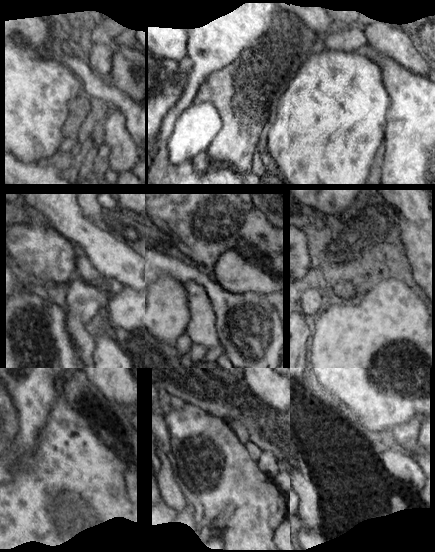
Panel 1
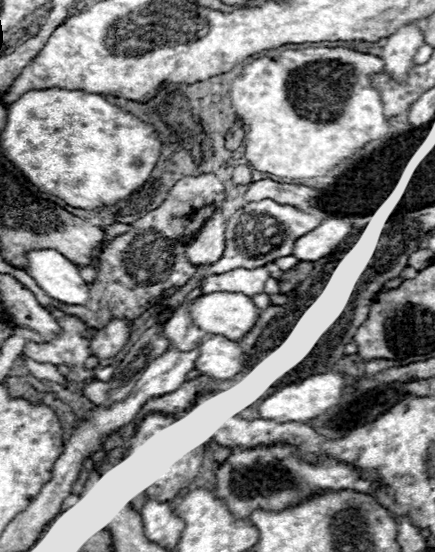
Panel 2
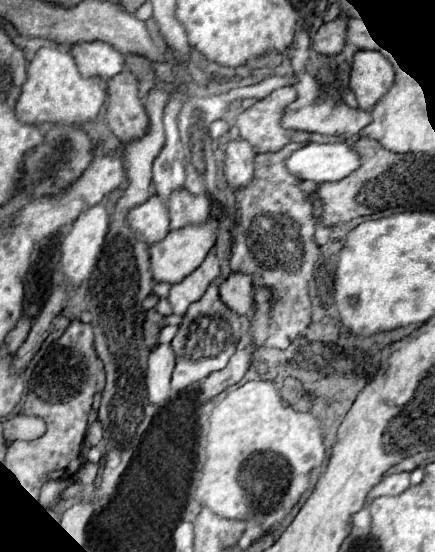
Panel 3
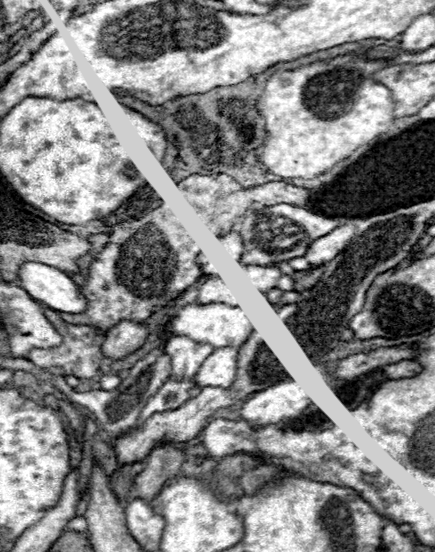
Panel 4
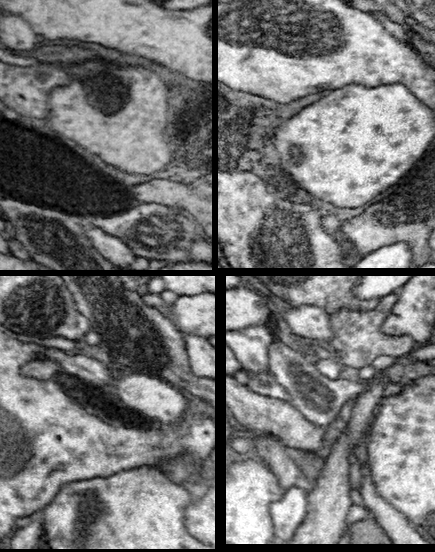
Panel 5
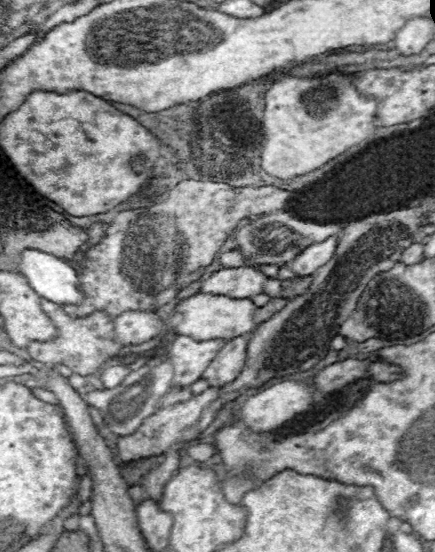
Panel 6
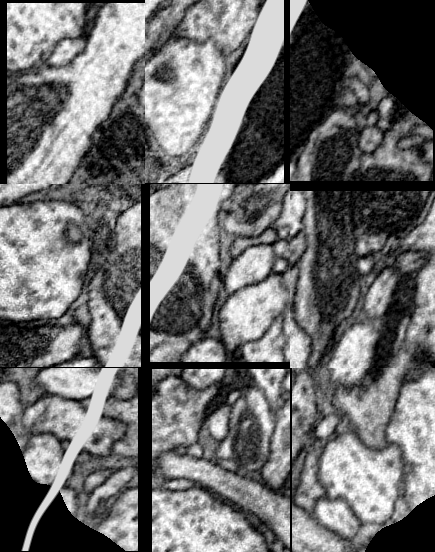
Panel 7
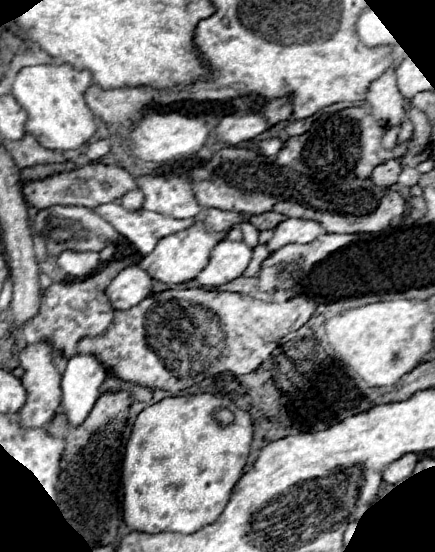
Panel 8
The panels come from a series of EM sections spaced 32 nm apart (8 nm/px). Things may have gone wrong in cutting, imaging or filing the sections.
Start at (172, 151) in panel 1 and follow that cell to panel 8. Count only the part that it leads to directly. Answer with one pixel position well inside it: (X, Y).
(80, 384)

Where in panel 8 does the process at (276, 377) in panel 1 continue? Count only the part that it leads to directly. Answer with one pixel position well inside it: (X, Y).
(302, 230)

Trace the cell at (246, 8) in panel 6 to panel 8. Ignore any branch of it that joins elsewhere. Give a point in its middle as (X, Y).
(397, 470)

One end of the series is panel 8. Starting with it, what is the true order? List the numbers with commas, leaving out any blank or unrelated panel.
8, 7, 6, 5, 4, 3, 2, 1

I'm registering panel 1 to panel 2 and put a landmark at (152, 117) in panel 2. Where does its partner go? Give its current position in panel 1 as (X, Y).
(362, 201)

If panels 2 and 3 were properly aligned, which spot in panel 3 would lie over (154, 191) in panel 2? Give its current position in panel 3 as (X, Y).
(320, 292)

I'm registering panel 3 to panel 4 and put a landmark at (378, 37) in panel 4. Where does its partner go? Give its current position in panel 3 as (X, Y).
(273, 546)

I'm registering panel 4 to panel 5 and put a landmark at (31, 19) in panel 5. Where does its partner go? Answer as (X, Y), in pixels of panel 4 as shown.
(408, 16)

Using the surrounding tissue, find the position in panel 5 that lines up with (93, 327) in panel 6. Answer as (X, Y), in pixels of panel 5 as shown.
(349, 319)

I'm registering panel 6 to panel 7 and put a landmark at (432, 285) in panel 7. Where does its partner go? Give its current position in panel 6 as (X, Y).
(379, 402)

